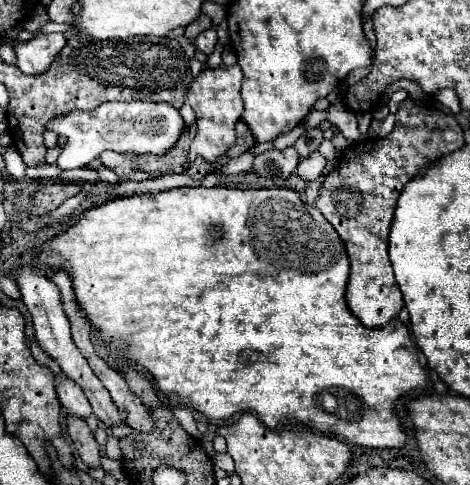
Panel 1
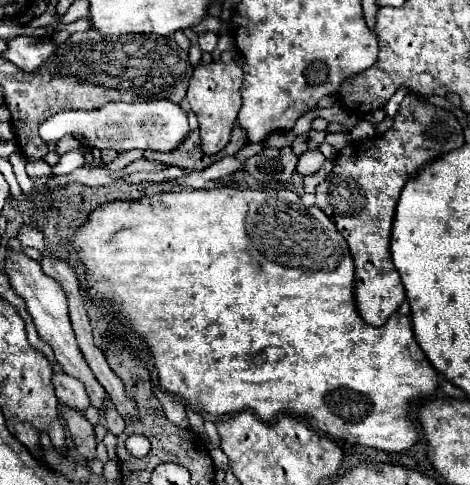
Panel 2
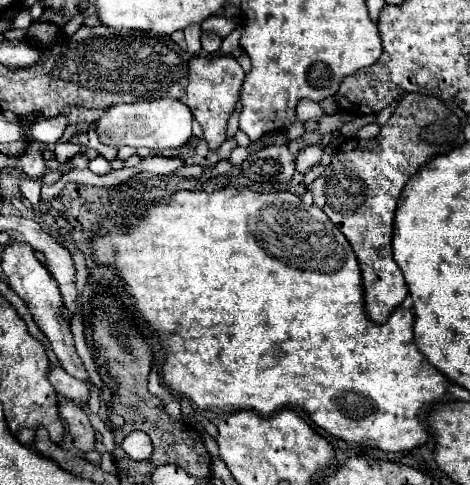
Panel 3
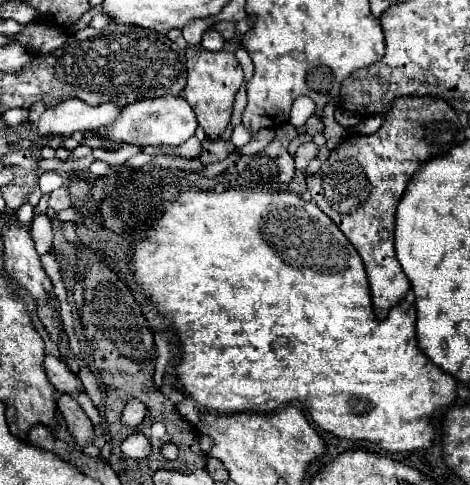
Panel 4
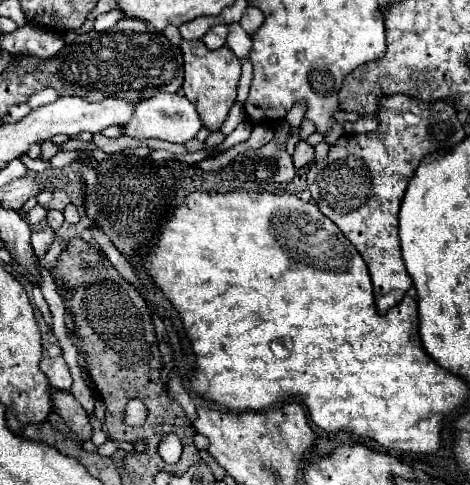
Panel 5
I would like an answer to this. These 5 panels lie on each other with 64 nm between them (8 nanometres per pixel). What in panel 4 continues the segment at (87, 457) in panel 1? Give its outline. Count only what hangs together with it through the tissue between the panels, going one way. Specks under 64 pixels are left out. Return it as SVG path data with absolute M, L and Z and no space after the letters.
M60 394L58 398L58 412L64 416L70 434L74 436L78 446L88 446L94 440L94 426L90 422L90 418L84 414L84 410L78 406L78 402L68 396L68 394Z

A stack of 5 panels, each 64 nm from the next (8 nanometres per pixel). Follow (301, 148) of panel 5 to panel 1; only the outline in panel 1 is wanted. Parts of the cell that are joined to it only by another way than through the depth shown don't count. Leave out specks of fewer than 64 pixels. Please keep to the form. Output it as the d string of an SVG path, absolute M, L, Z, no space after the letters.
M312 152L308 158L304 158L304 160L298 164L296 174L298 174L302 180L310 182L310 180L316 180L316 178L322 174L324 166L326 166L326 158L324 158L320 152Z

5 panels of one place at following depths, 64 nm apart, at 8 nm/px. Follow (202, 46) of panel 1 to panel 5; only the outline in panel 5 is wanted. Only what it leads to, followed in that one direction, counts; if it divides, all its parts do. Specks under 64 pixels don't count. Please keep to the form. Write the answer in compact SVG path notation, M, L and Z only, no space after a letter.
M218 24L218 26L212 26L206 34L204 34L204 38L202 38L202 42L210 48L210 50L216 50L216 48L222 48L224 44L226 44L226 32L228 32L228 26L224 26L224 24Z

